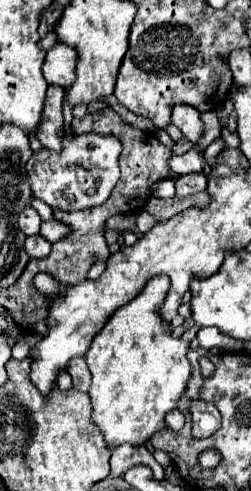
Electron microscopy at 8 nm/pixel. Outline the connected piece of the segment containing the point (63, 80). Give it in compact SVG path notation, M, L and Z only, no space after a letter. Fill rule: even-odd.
M56 44L54 48L48 50L46 60L42 64L44 78L50 84L58 84L58 86L68 88L74 82L76 60L78 60L78 54L74 52L74 48L66 46L66 44Z

